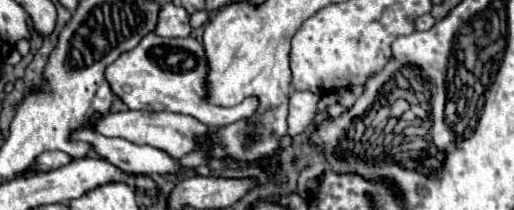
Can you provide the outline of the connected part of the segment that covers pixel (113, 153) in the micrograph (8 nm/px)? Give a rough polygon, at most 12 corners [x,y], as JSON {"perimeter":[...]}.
{"perimeter":[[88,128],[72,138],[88,142],[114,166],[132,174],[182,172],[160,148],[106,138]]}

